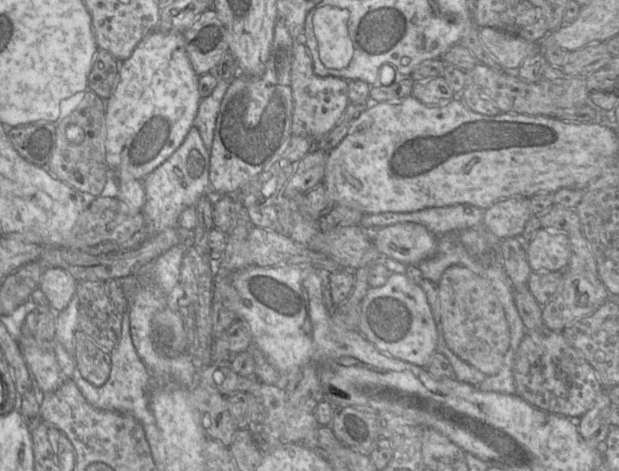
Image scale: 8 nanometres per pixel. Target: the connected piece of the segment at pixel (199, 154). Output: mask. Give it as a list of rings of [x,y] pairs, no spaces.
[[[192,127],[178,149],[143,180],[146,201],[142,209],[149,238],[167,229],[178,228],[182,211],[194,206],[204,195],[214,195],[210,180],[210,151],[204,145],[197,128]]]

